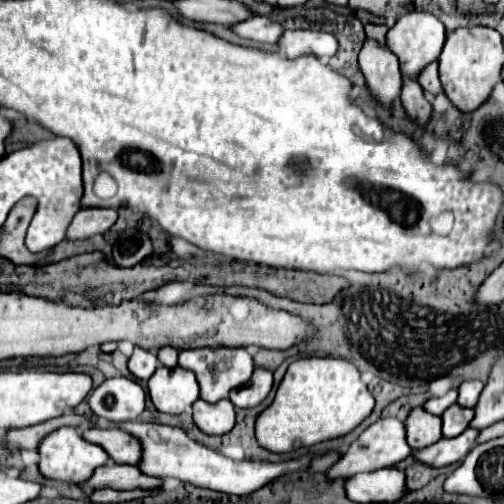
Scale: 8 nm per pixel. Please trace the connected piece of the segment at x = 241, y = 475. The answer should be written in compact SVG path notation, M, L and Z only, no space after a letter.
M123 422L123 424L109 424L109 426L117 426L119 430L129 430L129 434L133 434L135 438L141 438L139 468L143 474L157 476L157 478L179 478L181 482L187 482L199 488L209 488L209 490L217 490L225 494L237 494L237 496L251 494L285 472L307 468L309 460L313 458L313 454L307 454L299 460L281 462L281 464L255 462L255 460L233 462L213 450L199 446L181 428L163 426L163 424L139 424L139 422Z

